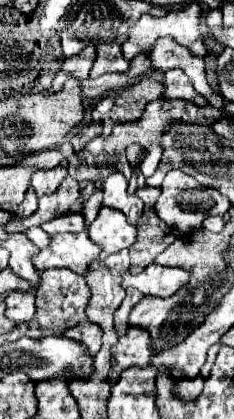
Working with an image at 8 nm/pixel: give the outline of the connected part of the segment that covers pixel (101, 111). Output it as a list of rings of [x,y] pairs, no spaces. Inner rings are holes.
[[[142,79],[132,87],[126,87],[118,93],[108,93],[92,109],[92,121],[112,121],[112,123],[132,123],[142,119],[146,103],[160,99],[164,95],[164,85],[154,79]]]

